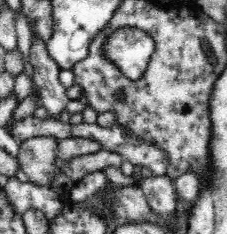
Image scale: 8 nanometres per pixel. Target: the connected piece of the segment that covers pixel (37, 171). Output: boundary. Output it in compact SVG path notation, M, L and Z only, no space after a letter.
M33 137L21 143L19 166L36 186L51 186L58 168L58 139Z

